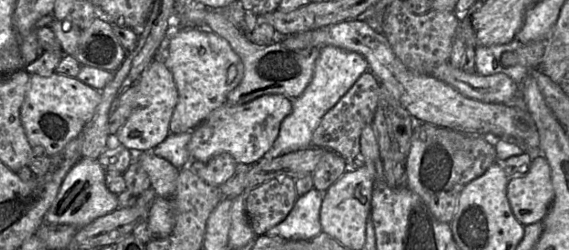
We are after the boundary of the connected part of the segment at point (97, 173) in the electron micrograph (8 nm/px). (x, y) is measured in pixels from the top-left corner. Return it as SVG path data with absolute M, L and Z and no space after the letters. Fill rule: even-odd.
M81 158L65 177L54 202L45 214L45 222L82 228L115 211L118 208L118 195L109 191L105 177L106 171L98 159Z

